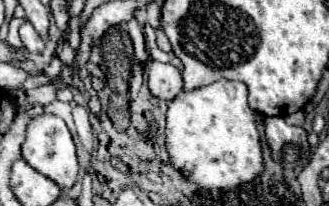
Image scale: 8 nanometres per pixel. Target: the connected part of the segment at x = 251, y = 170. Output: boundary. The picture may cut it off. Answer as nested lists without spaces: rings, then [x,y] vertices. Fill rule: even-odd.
[[[216,80],[208,86],[182,90],[170,102],[166,112],[166,150],[170,154],[170,164],[204,190],[230,190],[240,184],[248,184],[264,172],[264,152],[258,130],[262,120],[264,116],[248,104],[248,88],[244,82]]]

